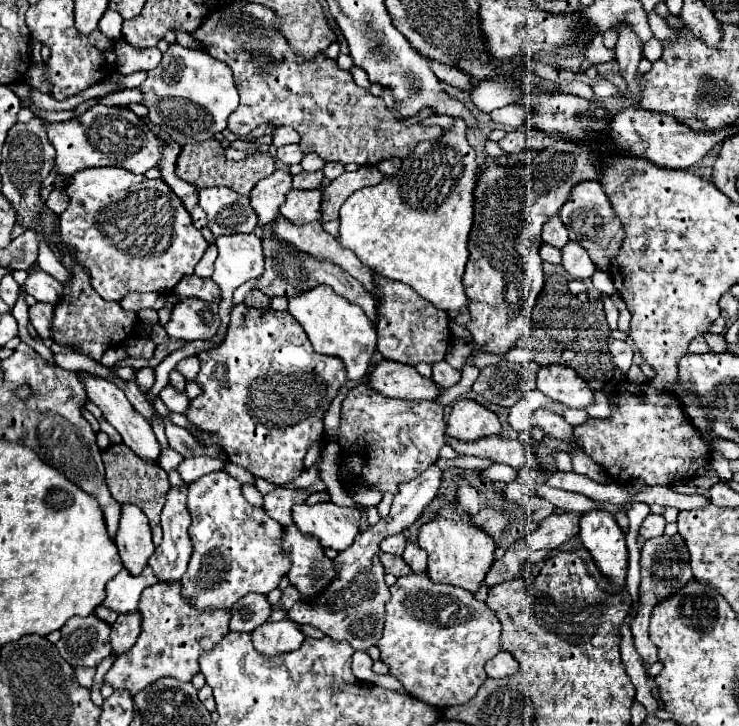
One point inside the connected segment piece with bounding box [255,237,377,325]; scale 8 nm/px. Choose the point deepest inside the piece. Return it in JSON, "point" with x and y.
{"point":[287,271]}

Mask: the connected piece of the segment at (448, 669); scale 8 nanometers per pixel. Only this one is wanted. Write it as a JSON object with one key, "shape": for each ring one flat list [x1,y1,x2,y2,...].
{"shape":[[427,571,399,577,397,583,389,587,389,591,391,599,385,605,387,615,383,637,377,643,381,661,389,667,389,673,397,677,413,697,421,697,421,701,429,701,435,707,451,707,469,701,487,679,483,665,501,651,501,621,497,621,497,615,487,603,477,601,469,591,431,581]]}

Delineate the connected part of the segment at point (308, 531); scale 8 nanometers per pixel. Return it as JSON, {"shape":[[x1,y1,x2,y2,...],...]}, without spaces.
{"shape":[[333,501,317,503,313,507,303,503,303,505,293,507,293,523,299,527,299,531,303,535,317,537,321,547,327,547,327,549,333,549,333,551,345,551,353,543,355,535,359,533,361,511,355,509,355,507,339,507]]}

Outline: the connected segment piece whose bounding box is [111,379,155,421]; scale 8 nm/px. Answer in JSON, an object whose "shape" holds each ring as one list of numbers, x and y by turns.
{"shape":[[111,379,113,383,117,383,123,391,125,391,125,395,129,397,129,401,131,401,131,405,147,419,147,421,151,421,153,419,153,415,155,415,155,411,153,411,153,407,151,407,151,403,147,401,147,395,145,393,141,393,141,389,135,385,135,383,127,383,127,381,121,381,121,379]]}

